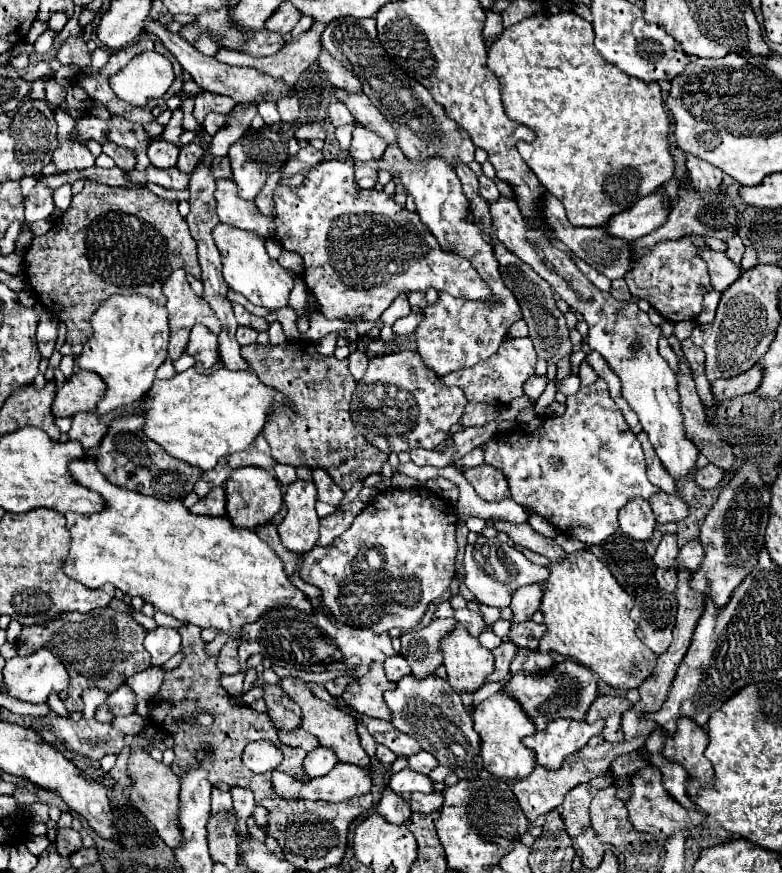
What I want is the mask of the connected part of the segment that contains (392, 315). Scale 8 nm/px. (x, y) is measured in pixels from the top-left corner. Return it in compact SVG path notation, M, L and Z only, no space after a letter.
M399 294L395 298L395 302L389 306L389 322L395 322L395 320L407 316L409 312L411 312L411 306L407 302L407 294Z

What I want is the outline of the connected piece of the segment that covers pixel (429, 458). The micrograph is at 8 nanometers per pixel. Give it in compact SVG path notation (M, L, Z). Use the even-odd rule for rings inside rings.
M451 440L447 452L443 452L443 454L439 454L435 450L425 450L425 448L415 448L415 452L409 452L409 454L417 466L439 466L441 468L441 466L451 464L451 458L455 454L455 446Z

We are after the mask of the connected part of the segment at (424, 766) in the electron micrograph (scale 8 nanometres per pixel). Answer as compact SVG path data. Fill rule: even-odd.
M419 752L409 758L409 768L413 768L415 772L421 772L421 774L427 774L427 776L437 766L439 766L439 762L435 760L435 756L431 756L427 752Z

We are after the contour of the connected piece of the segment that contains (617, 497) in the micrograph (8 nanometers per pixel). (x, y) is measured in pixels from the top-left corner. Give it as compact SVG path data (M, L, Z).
M597 380L591 386L579 388L577 394L567 398L567 410L557 418L533 418L529 424L521 424L523 428L513 434L493 436L485 444L485 462L499 468L511 484L511 498L527 508L543 516L551 522L561 534L573 536L589 546L601 544L609 538L617 526L617 514L633 498L645 498L645 494L657 494L661 488L651 486L645 474L645 458L637 436L631 432L617 404L611 400L607 392L605 380Z

